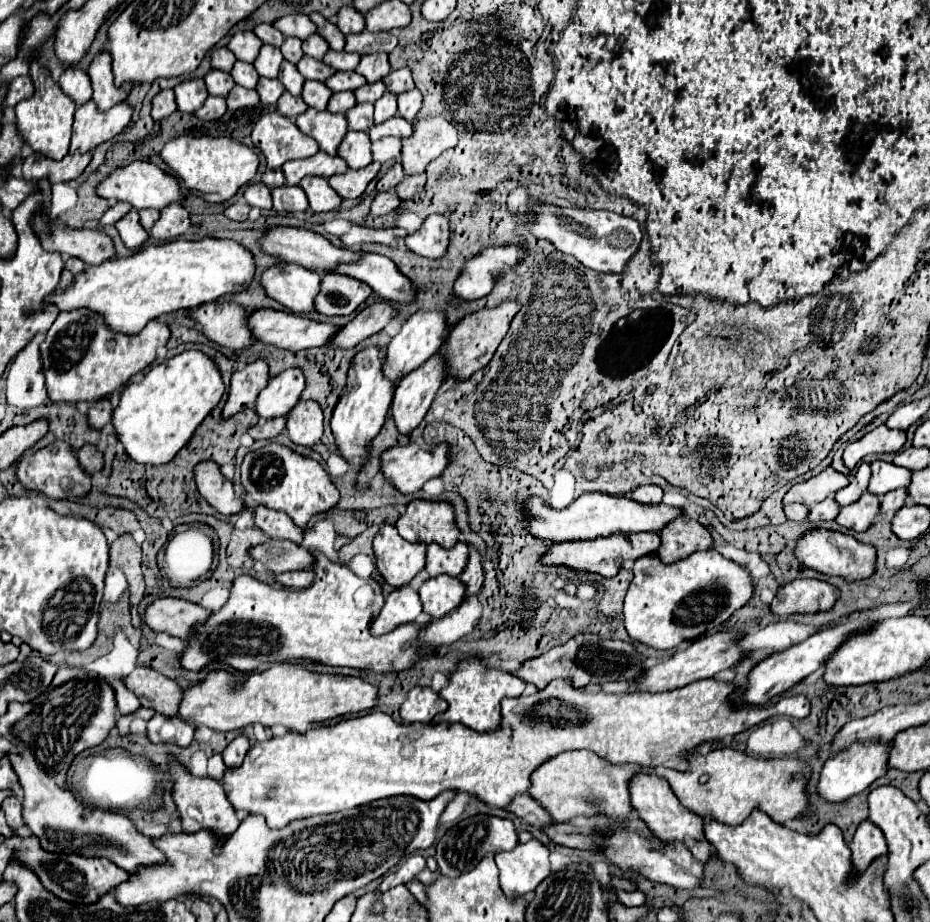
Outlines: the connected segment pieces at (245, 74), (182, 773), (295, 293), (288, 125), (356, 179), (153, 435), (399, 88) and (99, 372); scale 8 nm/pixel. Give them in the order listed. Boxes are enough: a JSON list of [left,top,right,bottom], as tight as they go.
[[230,62,260,88],[168,754,240,836],[262,264,322,314],[252,112,320,168],[328,162,382,198],[112,350,224,464],[382,68,414,94],[40,310,170,402]]

